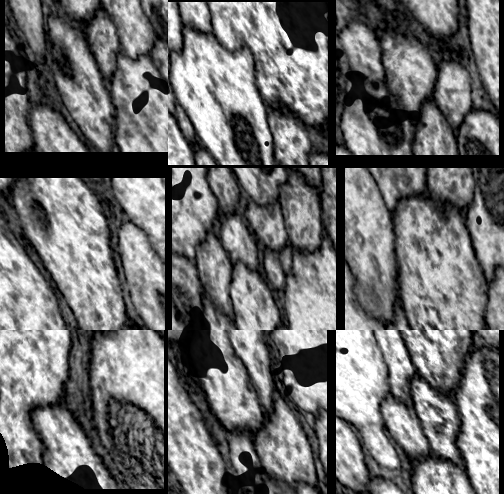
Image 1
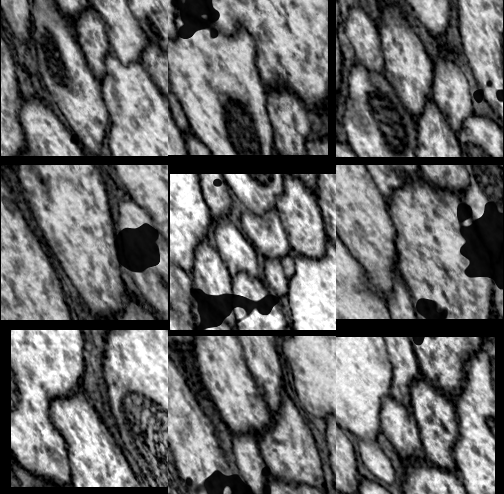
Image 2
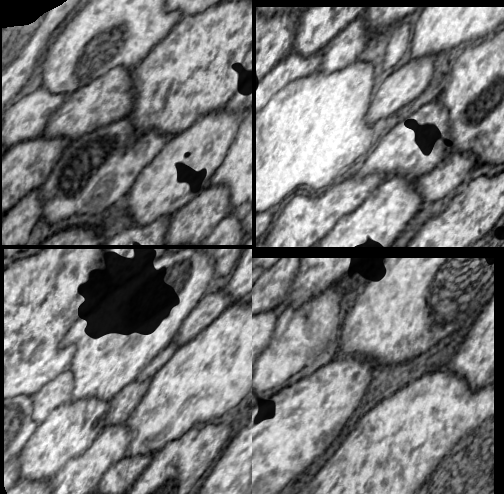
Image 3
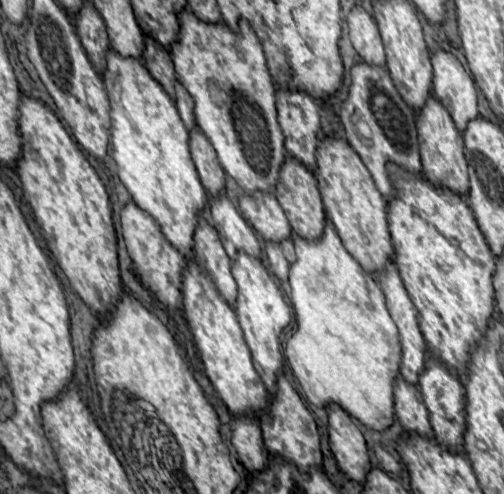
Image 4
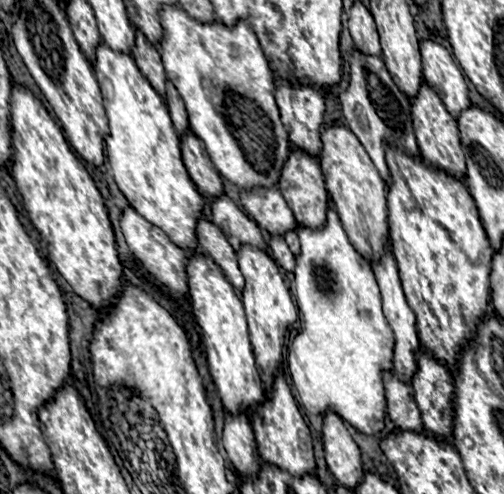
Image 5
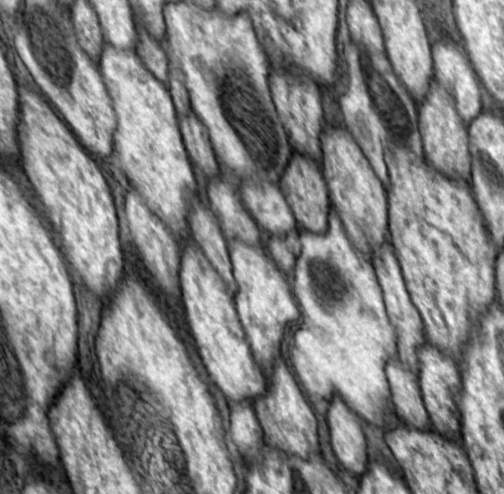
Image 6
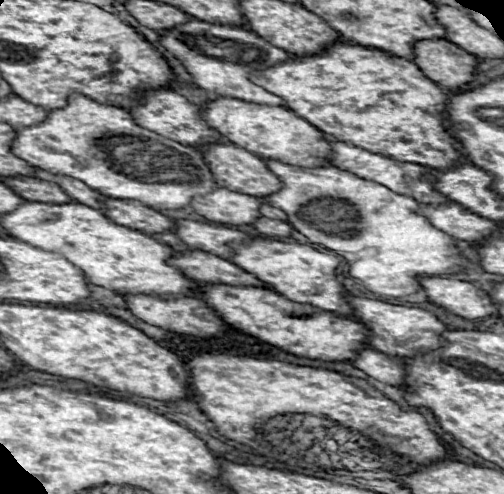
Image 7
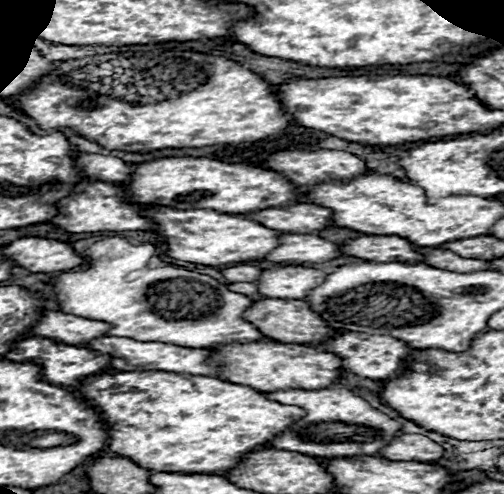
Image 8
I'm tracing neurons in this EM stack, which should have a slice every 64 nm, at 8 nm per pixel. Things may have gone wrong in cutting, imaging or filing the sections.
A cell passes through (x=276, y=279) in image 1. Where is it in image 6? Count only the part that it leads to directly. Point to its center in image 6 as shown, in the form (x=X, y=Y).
(x=279, y=249)

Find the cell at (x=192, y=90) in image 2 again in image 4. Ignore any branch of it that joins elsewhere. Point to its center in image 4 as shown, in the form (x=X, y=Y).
(x=224, y=70)

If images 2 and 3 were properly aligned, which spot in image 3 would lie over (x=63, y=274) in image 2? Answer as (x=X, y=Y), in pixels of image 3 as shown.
(x=357, y=415)

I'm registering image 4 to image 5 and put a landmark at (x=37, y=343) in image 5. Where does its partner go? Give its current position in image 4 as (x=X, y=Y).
(x=40, y=338)

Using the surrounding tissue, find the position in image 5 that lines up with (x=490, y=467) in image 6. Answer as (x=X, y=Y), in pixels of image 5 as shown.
(x=480, y=460)

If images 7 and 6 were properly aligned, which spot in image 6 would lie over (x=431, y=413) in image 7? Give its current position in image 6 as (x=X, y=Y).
(x=242, y=491)

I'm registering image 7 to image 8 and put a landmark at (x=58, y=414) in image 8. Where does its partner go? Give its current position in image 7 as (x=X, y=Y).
(x=483, y=137)

